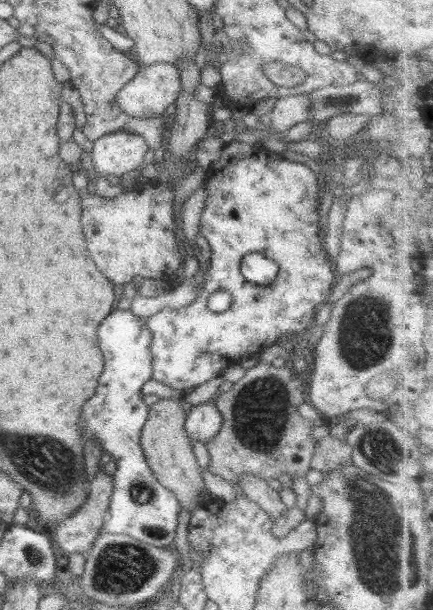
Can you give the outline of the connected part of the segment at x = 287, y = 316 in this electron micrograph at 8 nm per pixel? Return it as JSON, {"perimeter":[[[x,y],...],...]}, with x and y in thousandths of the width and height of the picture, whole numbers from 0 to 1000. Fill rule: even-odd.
{"perimeter":[[[536,230],[520,236],[508,261],[483,270],[473,290],[480,321],[464,349],[462,382],[485,400],[487,430],[485,441],[471,451],[471,464],[460,469],[460,485],[434,503],[386,503],[337,523],[337,539],[349,546],[353,621],[390,631],[404,641],[434,643],[499,618],[506,608],[554,600],[547,592],[573,582],[600,580],[651,546],[677,543],[695,549],[723,536],[732,507],[758,495],[764,474],[781,461],[769,428],[748,410],[734,384],[732,346],[746,305],[741,289],[704,269],[665,264],[651,252],[600,243],[587,233]],[[587,413],[607,415],[642,433],[637,454],[619,469],[568,461],[554,444],[564,418]],[[497,477],[531,480],[531,507],[513,513],[480,507],[480,489]]]}

